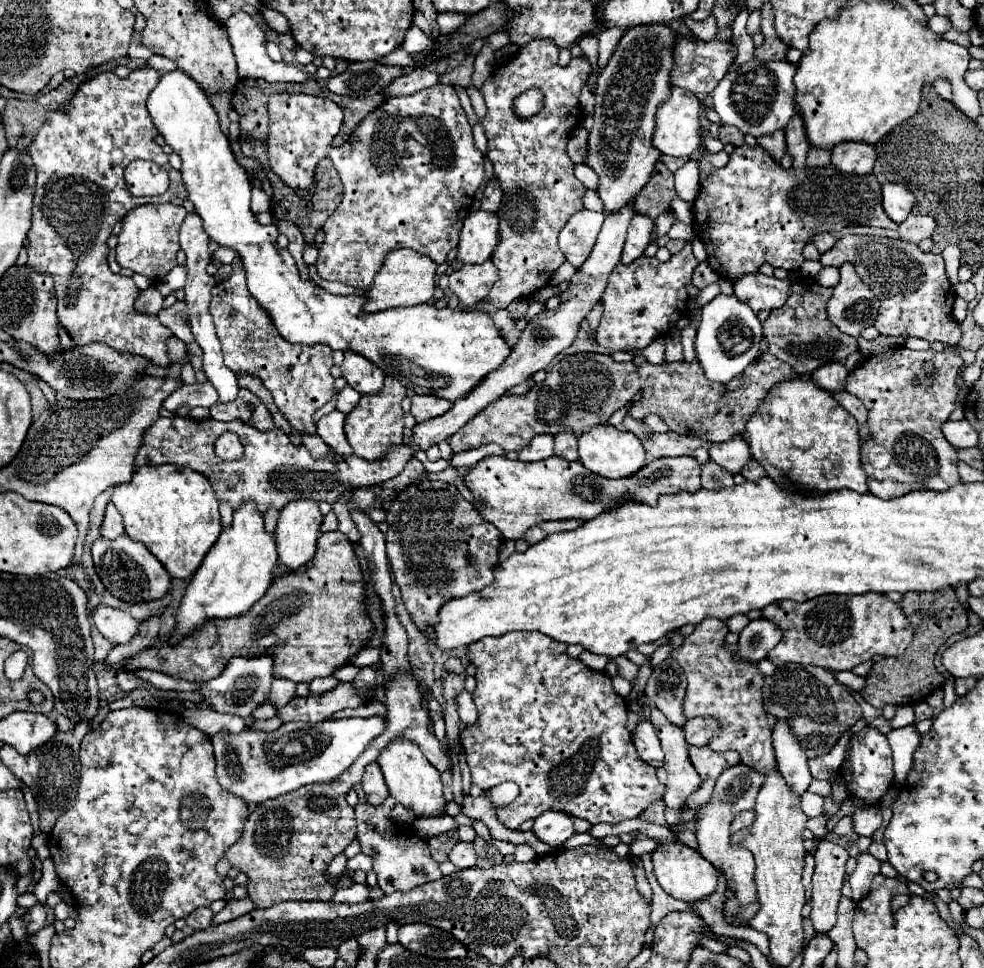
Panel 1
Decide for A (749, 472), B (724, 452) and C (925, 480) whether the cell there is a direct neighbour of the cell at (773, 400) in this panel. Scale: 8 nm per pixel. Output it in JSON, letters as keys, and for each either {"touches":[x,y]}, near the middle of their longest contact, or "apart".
{"A":{"touches":[760,465]},"B":{"touches":[748,446]},"C":{"touches":[863,467]}}

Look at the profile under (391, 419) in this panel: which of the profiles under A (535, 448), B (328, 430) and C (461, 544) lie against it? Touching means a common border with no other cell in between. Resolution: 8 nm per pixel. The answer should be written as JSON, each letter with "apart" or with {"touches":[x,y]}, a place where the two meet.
{"A":"apart","B":{"touches":[346,436]},"C":"apart"}

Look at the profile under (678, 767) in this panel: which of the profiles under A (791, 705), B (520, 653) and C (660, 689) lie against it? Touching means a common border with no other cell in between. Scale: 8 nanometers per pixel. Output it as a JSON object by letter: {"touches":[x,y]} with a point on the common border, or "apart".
{"A":"apart","B":{"touches":[664,791]},"C":{"touches":[666,717]}}

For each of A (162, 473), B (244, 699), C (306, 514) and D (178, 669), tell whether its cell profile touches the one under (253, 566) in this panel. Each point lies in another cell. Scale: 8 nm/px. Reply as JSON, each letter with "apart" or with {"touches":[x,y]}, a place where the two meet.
{"A":{"touches":[206,554]},"B":"apart","C":{"touches":[276,548]},"D":{"touches":[223,618]}}

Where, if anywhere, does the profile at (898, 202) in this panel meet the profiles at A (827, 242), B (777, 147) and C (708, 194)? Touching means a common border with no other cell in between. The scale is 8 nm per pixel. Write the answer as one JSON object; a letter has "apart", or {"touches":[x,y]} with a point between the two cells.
{"A":"apart","B":"apart","C":{"touches":[884,208]}}

